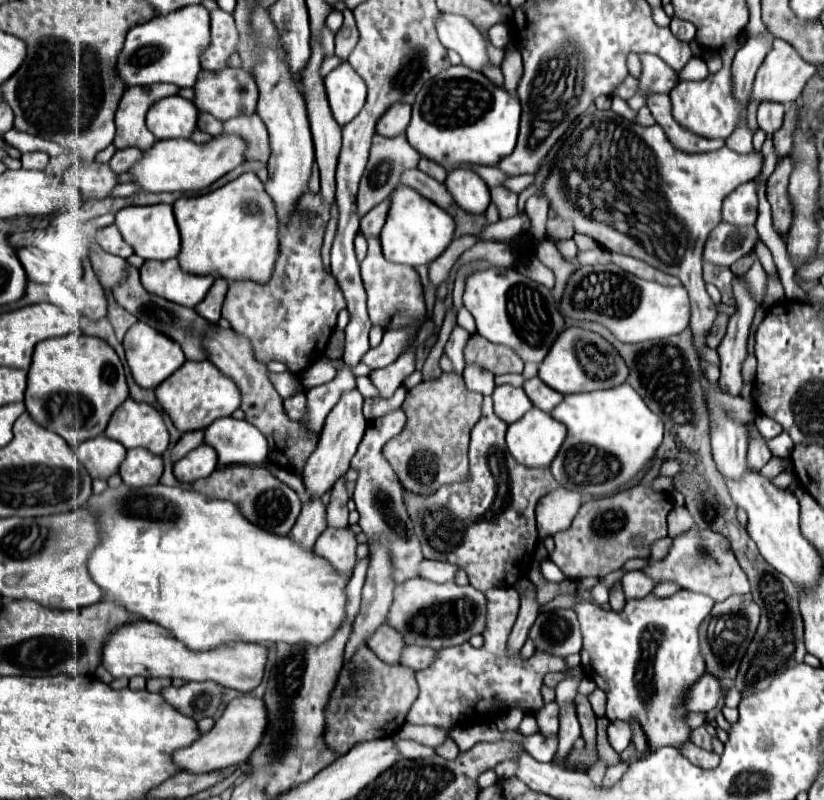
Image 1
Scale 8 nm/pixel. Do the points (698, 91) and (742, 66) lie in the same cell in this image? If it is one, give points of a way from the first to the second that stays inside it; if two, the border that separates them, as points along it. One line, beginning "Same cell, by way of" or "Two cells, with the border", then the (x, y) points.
Two cells, with the border (744, 40), (739, 50), (737, 50), (735, 58), (733, 58), (731, 80), (732, 95), (745, 108)

